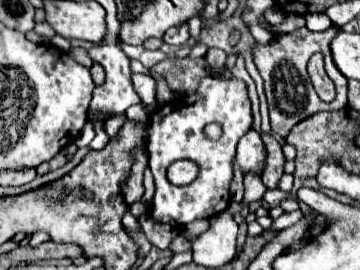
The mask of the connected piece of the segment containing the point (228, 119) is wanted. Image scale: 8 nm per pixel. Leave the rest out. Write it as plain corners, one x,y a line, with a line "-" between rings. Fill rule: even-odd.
205,75
195,93
185,95
185,99
175,97
169,103
161,105
159,111
153,111
151,113
151,133
149,133
149,143
147,143
149,169
155,179
155,195
151,201
153,221
167,223
171,227
179,227
179,225
187,225
197,219
211,219
213,215
225,211
229,205
229,187
231,187
231,179
233,179
233,159
235,159
237,143
251,127
253,127
253,111
251,111
251,101
249,101
249,93
247,93
247,83
237,77
221,79
221,77
-
211,121
223,123
223,137
217,141
203,137
203,127
-
177,159
193,159
193,161
197,161
197,165
201,169
195,183
191,183
189,187
177,187
167,181
167,167

